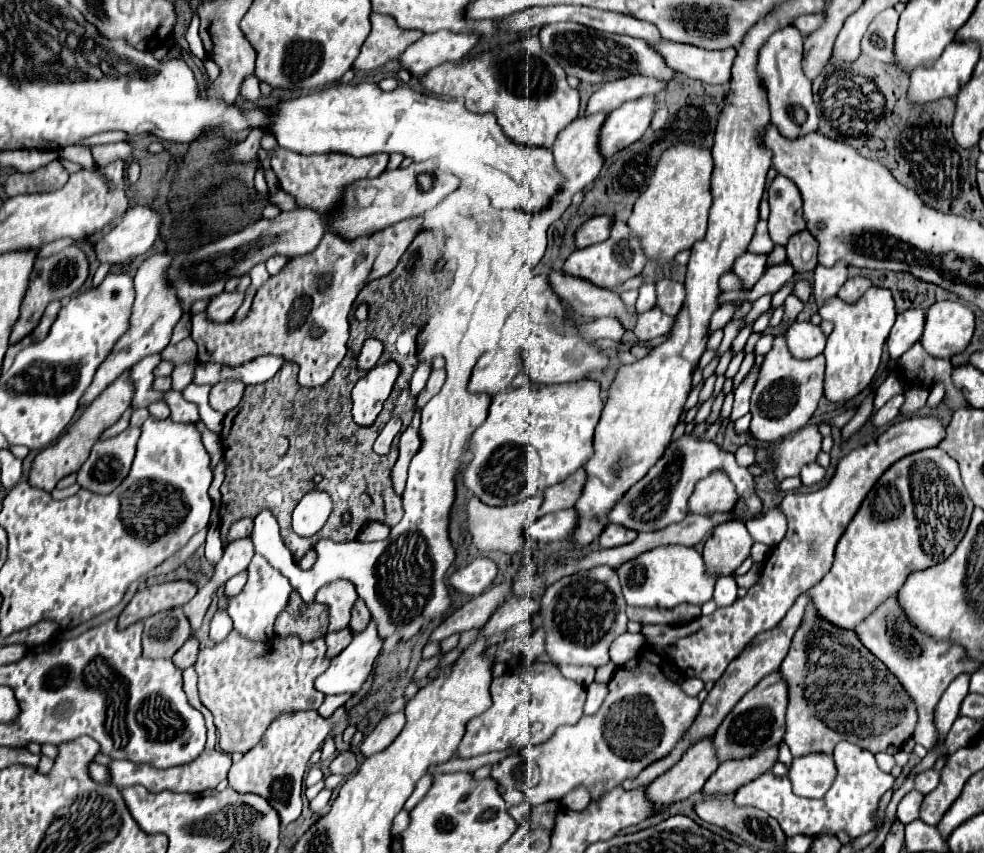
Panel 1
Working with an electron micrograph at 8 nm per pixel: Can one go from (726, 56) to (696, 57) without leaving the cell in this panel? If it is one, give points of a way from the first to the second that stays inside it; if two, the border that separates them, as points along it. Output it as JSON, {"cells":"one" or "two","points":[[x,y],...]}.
{"cells":"one","points":[[722,65],[696,59]]}

